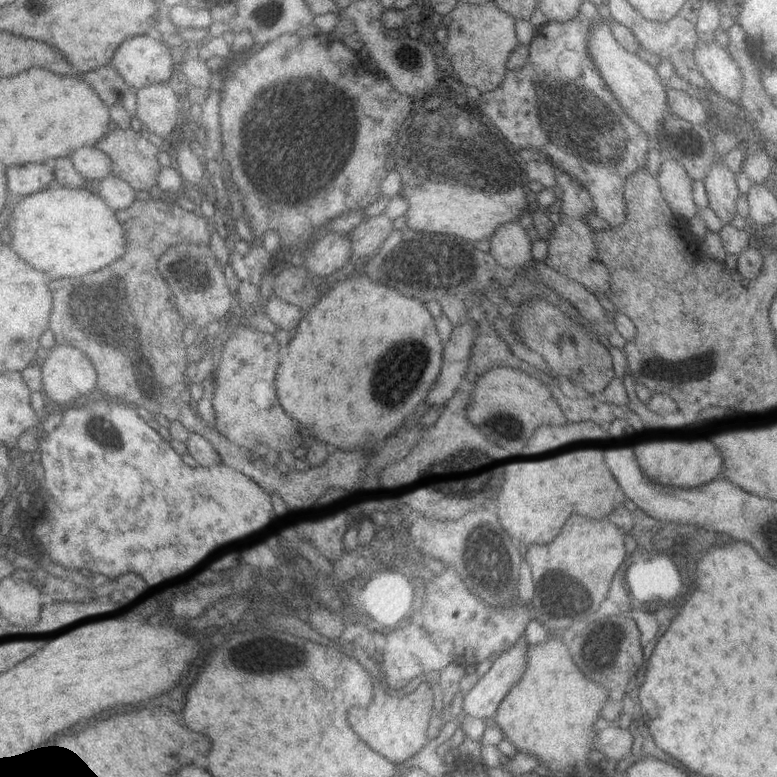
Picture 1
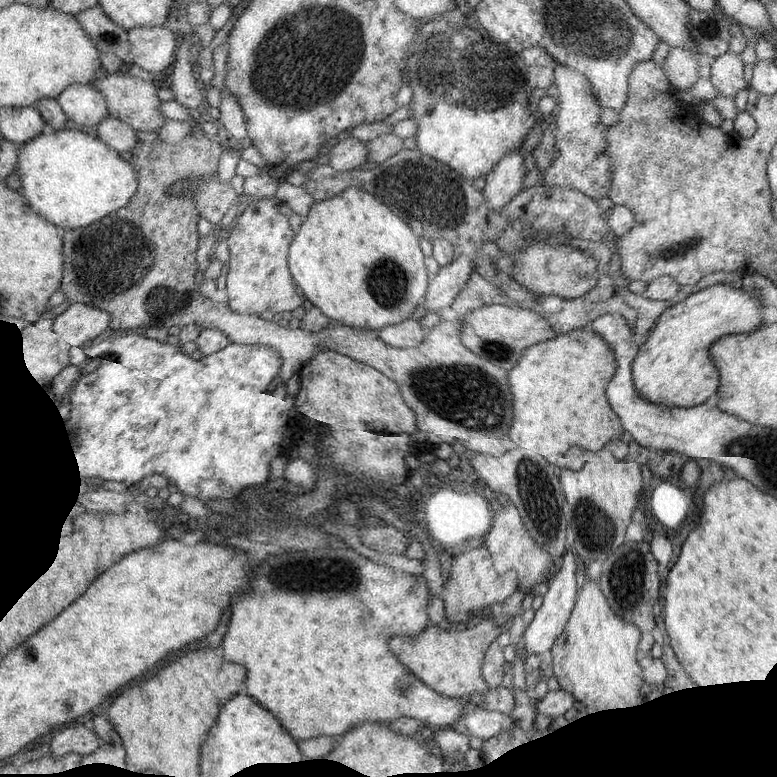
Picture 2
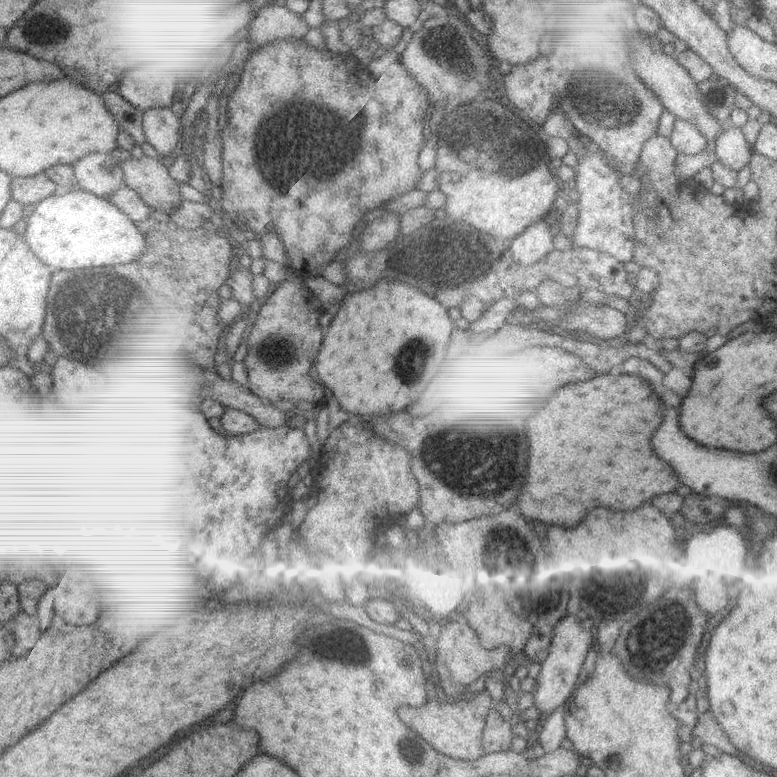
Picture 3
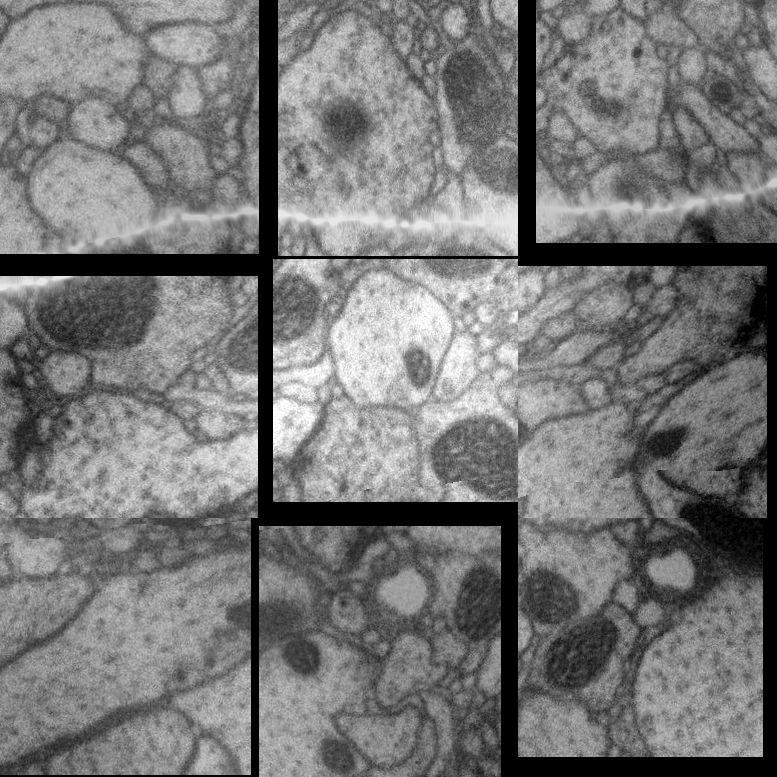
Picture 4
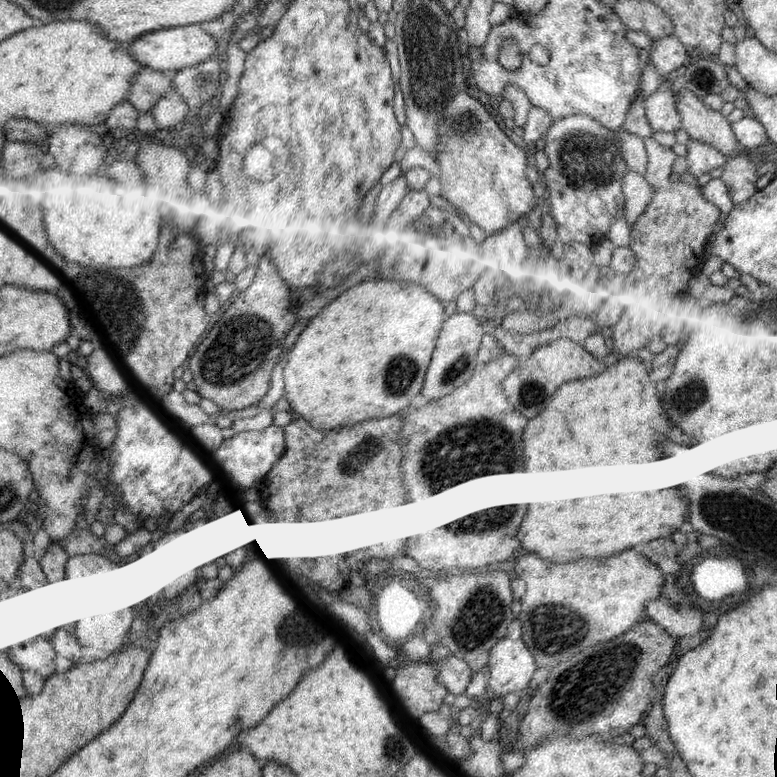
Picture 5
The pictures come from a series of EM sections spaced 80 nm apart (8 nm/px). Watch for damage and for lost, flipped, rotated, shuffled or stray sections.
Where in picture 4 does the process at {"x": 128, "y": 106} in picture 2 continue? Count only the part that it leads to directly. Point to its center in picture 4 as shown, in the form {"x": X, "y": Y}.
{"x": 185, "y": 152}

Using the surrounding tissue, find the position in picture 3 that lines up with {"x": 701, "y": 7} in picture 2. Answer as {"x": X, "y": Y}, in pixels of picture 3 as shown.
{"x": 701, "y": 76}

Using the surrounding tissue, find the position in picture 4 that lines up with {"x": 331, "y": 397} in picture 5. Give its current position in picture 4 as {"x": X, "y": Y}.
{"x": 368, "y": 378}

